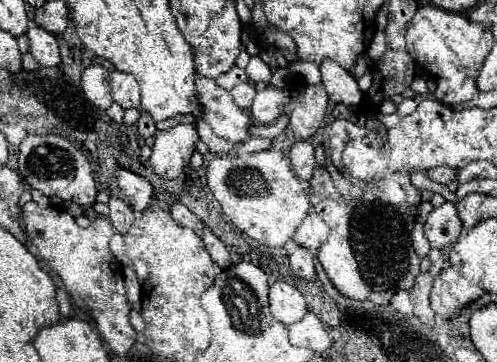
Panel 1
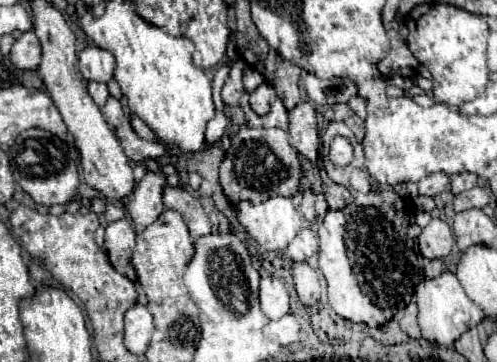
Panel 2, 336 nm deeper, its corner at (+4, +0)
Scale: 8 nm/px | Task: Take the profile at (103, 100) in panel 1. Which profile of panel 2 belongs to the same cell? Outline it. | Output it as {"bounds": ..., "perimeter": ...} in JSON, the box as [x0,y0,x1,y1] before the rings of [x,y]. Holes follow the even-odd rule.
{"bounds":[87,82,109,108],"perimeter":[[[89,82],[87,84],[87,90],[91,94],[91,98],[95,100],[95,104],[101,108],[105,104],[105,100],[109,98],[109,92],[107,92],[107,84],[103,82]]]}

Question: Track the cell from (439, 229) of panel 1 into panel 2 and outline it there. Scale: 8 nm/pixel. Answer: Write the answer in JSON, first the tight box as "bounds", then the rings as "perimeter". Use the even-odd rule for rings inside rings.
{"bounds":[419,218,455,260],"perimeter":[[[433,218],[419,234],[419,252],[423,254],[423,258],[429,260],[449,256],[453,244],[455,244],[453,232],[449,224],[443,222],[441,218]]]}

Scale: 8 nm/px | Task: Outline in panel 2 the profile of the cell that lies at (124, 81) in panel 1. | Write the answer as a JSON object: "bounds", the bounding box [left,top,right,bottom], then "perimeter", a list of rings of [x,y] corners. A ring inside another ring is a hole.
{"bounds":[79,44,115,82],"perimeter":[[[91,44],[85,46],[79,54],[79,72],[85,80],[95,82],[109,82],[113,78],[115,70],[115,58],[111,52]]]}

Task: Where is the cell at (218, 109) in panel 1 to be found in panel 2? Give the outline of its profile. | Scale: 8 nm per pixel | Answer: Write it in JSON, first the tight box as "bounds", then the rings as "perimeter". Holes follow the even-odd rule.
{"bounds":[219,126,301,204],"perimeter":[[[243,126],[231,140],[231,152],[219,166],[219,182],[231,204],[243,200],[259,204],[273,196],[295,196],[301,190],[301,162],[297,150],[289,144],[289,134],[281,128],[247,128]]]}

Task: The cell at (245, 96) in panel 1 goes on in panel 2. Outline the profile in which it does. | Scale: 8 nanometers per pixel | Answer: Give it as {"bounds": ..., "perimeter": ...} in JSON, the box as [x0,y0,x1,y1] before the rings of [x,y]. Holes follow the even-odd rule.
{"bounds":[221,60,245,106],"perimeter":[[[233,60],[233,62],[231,62],[229,78],[225,80],[223,90],[221,90],[223,102],[225,102],[227,106],[239,106],[239,98],[241,98],[241,94],[243,94],[243,82],[241,82],[243,68],[245,68],[245,62],[243,62],[243,60]]]}

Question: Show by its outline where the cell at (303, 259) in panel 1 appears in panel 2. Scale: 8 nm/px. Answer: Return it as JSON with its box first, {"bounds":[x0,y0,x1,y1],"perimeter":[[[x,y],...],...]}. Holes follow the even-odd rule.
{"bounds":[293,262,321,306],"perimeter":[[[307,262],[295,264],[293,282],[295,282],[295,290],[299,294],[299,300],[305,306],[313,306],[315,302],[321,300],[321,284],[319,284],[317,272]]]}

